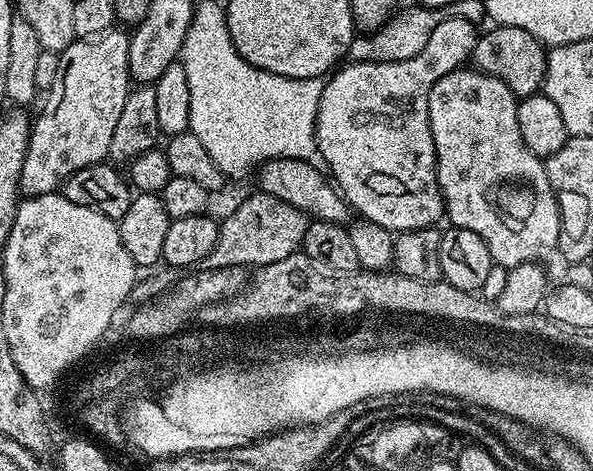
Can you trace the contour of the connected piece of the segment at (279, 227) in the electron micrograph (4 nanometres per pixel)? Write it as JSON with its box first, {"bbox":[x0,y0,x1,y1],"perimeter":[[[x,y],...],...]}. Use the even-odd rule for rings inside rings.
{"bbox":[205,193,309,269],"perimeter":[[[254,193],[248,199],[243,199],[227,215],[227,220],[219,223],[217,245],[205,260],[208,268],[212,267],[242,267],[256,269],[289,257],[300,250],[305,229],[309,219],[302,211],[293,209],[285,201],[272,195]]]}

